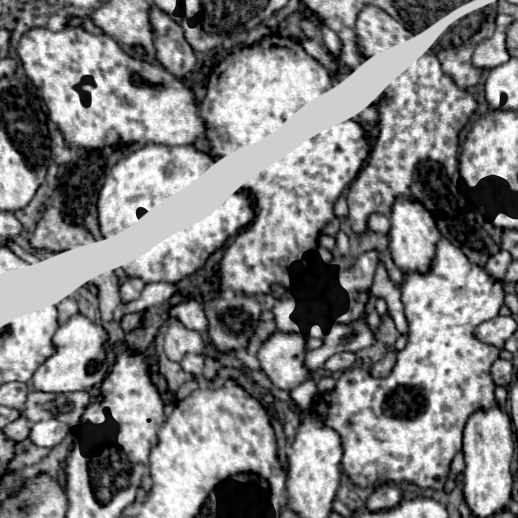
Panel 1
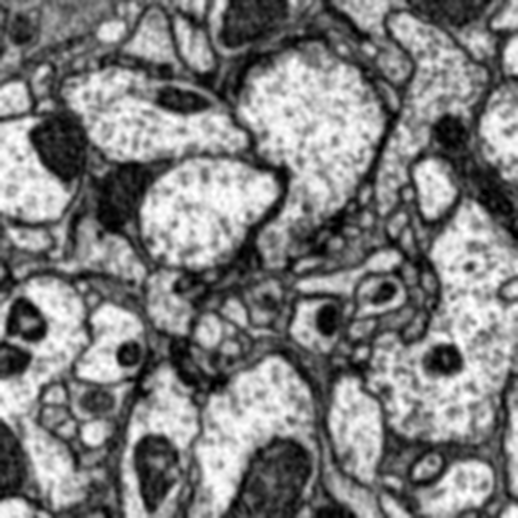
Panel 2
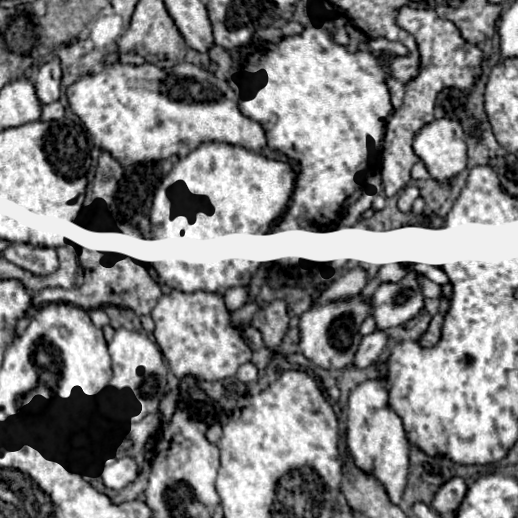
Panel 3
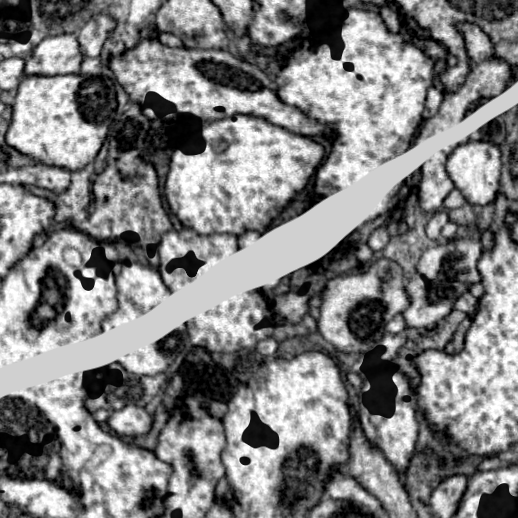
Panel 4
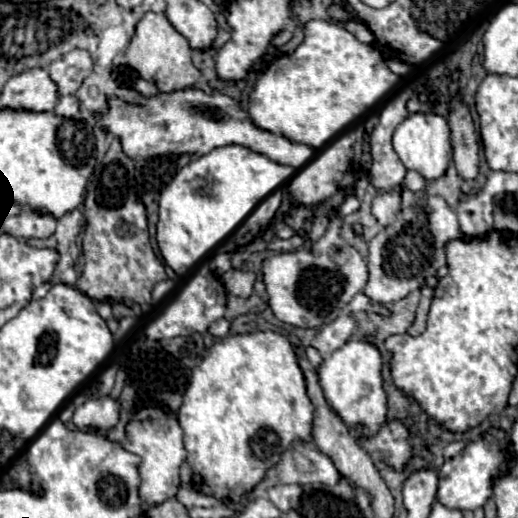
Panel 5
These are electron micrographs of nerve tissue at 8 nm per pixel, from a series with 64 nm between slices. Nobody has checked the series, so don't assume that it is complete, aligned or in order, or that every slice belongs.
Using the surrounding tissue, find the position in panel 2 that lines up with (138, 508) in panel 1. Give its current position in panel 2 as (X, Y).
(184, 495)

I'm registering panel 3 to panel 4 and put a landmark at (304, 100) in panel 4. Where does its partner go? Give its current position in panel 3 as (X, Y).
(269, 111)

